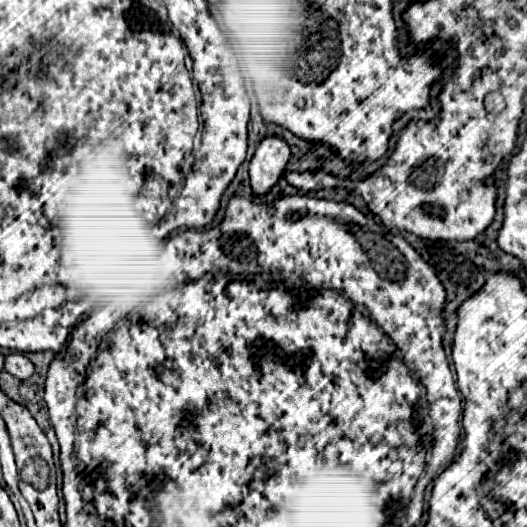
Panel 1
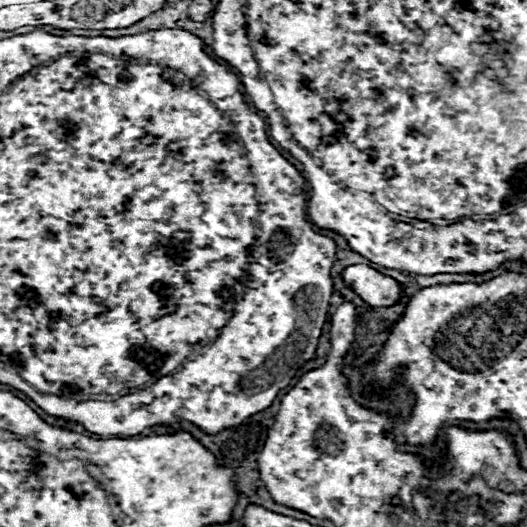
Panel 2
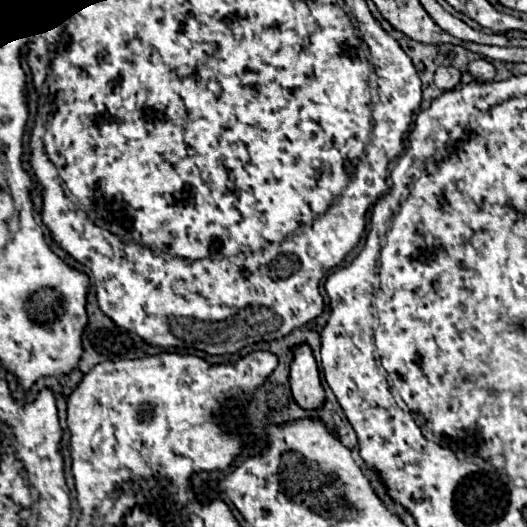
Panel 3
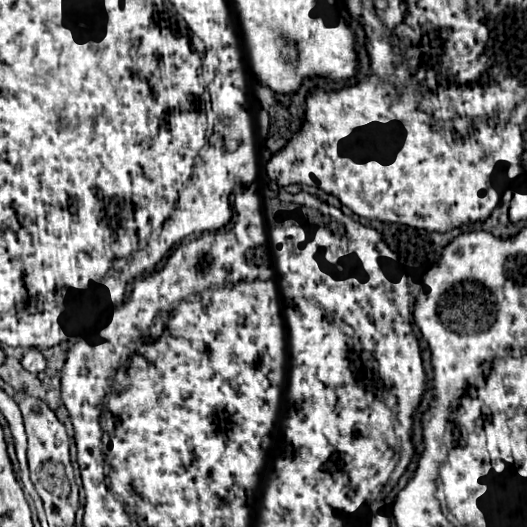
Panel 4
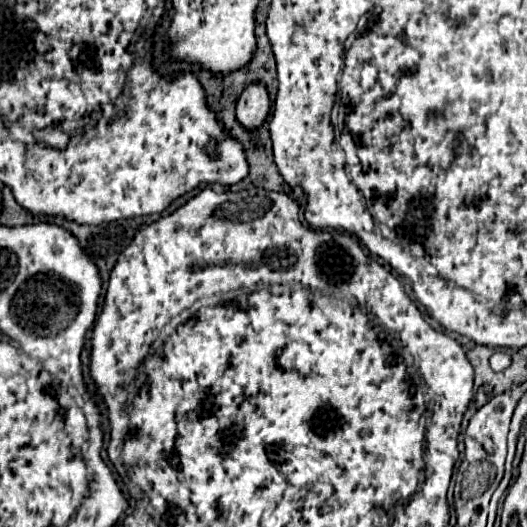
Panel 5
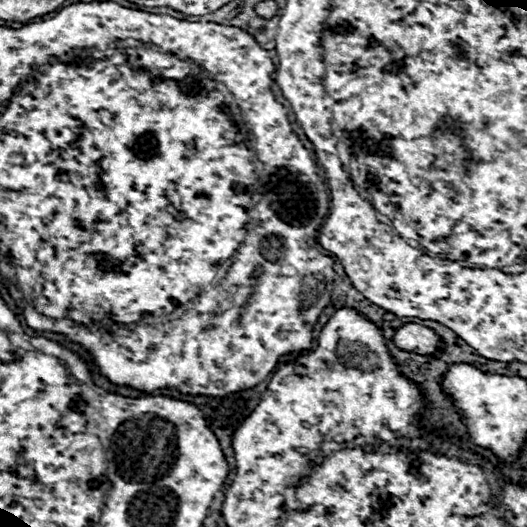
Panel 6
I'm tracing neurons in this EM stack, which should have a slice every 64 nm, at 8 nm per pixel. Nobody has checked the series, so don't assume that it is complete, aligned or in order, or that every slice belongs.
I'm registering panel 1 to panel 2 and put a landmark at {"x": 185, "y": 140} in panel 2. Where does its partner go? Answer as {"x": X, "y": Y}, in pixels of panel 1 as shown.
{"x": 153, "y": 360}

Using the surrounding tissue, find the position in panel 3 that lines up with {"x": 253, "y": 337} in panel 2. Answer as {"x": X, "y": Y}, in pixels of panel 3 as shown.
{"x": 195, "y": 293}

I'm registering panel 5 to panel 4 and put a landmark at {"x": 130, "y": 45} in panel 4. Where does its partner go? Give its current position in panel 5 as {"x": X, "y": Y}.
{"x": 410, "y": 45}

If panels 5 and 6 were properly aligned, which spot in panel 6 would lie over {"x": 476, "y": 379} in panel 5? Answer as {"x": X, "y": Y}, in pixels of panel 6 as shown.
{"x": 241, "y": 22}

